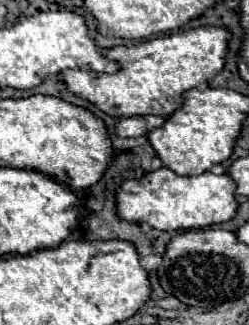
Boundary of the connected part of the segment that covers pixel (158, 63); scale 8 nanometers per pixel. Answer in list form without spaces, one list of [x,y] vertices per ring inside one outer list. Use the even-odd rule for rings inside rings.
[[[198,27],[198,29],[188,29],[180,31],[174,35],[164,35],[164,37],[154,37],[152,41],[144,41],[138,45],[120,45],[112,47],[106,51],[106,55],[114,61],[120,63],[120,71],[108,75],[108,73],[94,73],[94,71],[64,71],[64,75],[58,75],[60,81],[68,85],[72,93],[76,93],[82,99],[92,101],[96,107],[100,107],[104,113],[112,117],[132,117],[132,115],[162,115],[168,117],[176,109],[182,107],[182,95],[188,89],[208,85],[222,69],[226,63],[226,53],[228,53],[228,41],[230,41],[230,31],[224,27]]]

